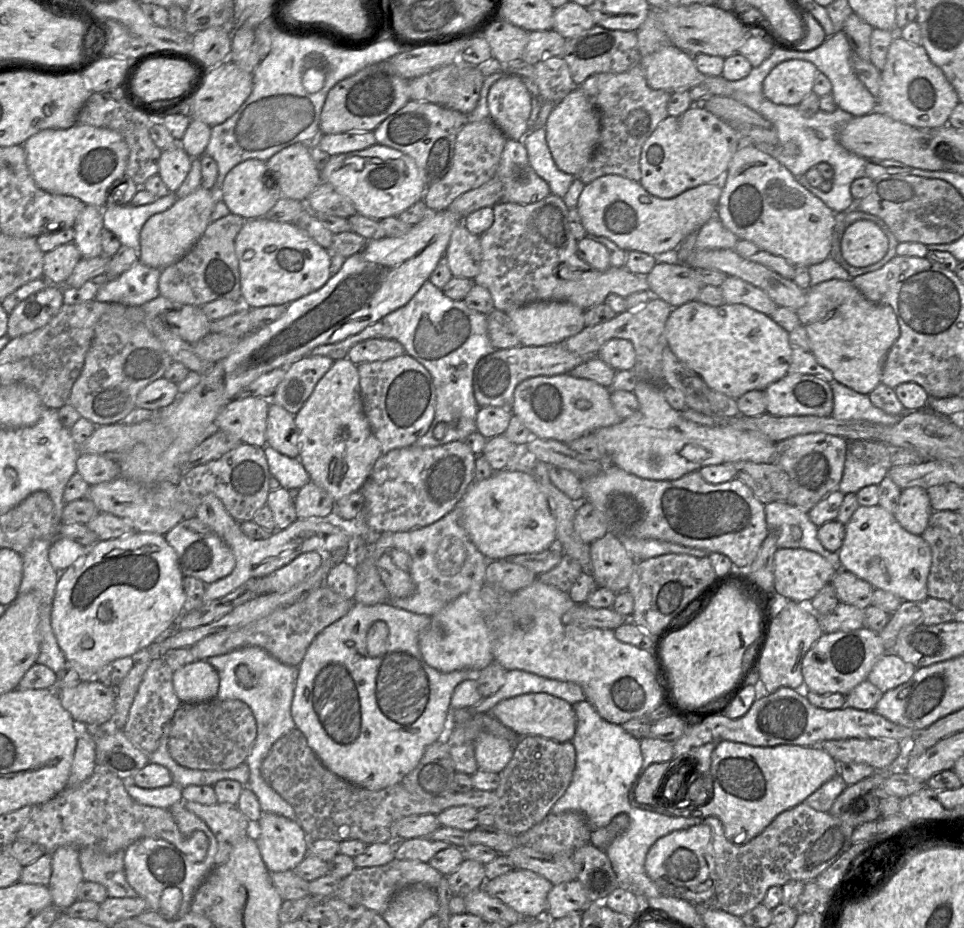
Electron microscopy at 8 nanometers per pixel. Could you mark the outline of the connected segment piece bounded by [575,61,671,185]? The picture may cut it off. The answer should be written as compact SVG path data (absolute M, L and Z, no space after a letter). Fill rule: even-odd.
M641 61L622 73L592 74L577 87L590 98L599 112L600 136L594 154L575 178L587 185L601 176L615 174L640 182L643 144L658 124L669 116L667 105L671 93L648 85Z

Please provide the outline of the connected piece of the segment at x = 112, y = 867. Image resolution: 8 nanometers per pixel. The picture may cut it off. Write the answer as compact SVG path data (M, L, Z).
M85 847L80 850L79 861L83 880L103 885L108 897L133 898L138 896L125 877L123 850L113 854L104 854Z

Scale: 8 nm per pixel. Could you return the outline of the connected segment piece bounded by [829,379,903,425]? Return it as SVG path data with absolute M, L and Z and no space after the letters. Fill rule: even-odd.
M835 379L829 384L833 391L832 416L835 419L859 419L884 425L894 425L902 419L902 414L887 414L873 405L869 395L858 393Z

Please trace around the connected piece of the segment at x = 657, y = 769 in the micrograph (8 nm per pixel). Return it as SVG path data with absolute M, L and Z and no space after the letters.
M671 759L666 762L651 764L638 778L633 788L633 800L635 803L641 806L659 806L660 803L657 801L656 795L660 788L659 798L662 796L663 790L665 789L665 782L663 784L662 782L665 776L669 774L669 771L673 767L675 771L672 775L680 769L686 770L684 761L688 761L688 759Z

